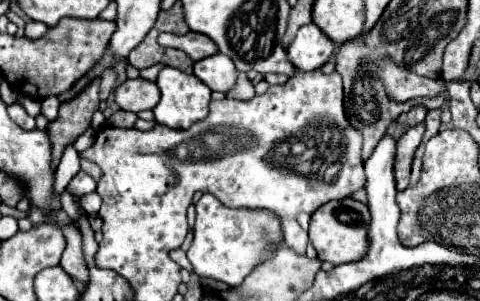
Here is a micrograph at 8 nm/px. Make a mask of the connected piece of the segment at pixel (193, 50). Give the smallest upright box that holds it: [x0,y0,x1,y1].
[158,31,216,61]

